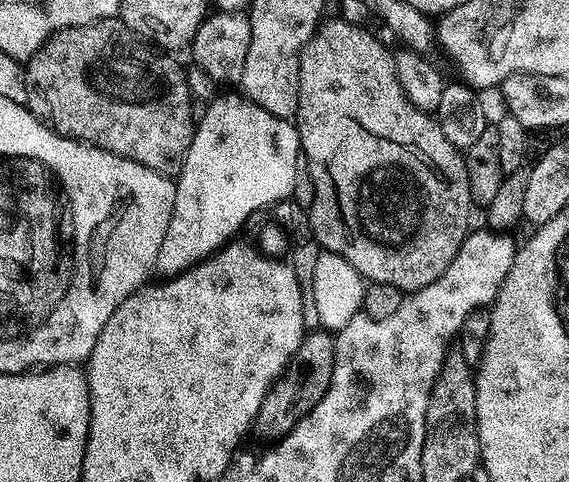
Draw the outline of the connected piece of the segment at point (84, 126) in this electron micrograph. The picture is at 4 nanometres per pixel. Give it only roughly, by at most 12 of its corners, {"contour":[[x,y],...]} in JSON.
{"contour":[[117,16],[28,58],[63,137],[181,173],[186,71]]}

